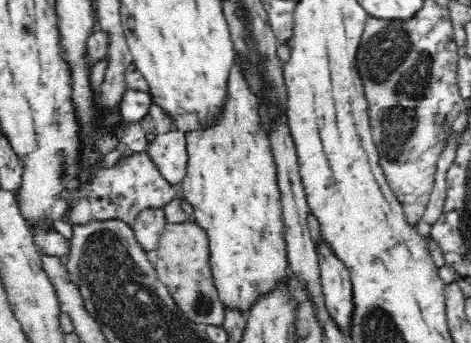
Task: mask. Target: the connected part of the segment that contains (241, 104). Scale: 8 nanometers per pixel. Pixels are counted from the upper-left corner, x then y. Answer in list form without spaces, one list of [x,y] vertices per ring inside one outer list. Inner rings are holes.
[[[236,65],[230,74],[229,101],[221,120],[212,129],[186,134],[189,155],[187,176],[179,186],[183,191],[182,199],[192,205],[189,220],[206,232],[211,278],[225,313],[240,312],[247,319],[254,305],[258,305],[268,295],[274,295],[274,291],[282,287],[290,263],[285,240],[281,187],[271,140],[264,134],[262,126],[258,126],[258,110],[255,109],[258,100],[254,94],[250,94],[238,67]]]

